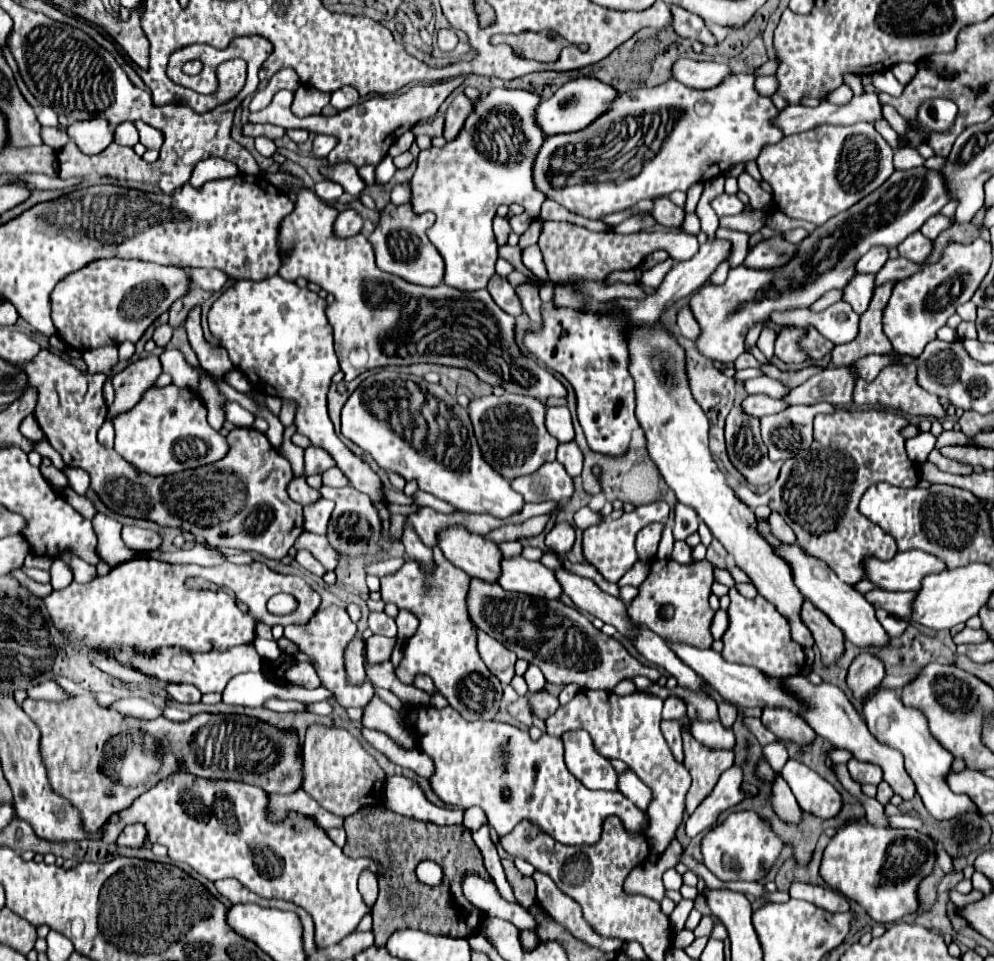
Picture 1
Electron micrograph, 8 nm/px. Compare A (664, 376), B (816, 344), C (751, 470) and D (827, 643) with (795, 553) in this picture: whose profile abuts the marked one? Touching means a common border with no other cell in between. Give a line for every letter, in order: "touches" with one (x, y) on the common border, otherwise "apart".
A: touches (783, 556)
B: apart
C: apart
D: touches (827, 616)

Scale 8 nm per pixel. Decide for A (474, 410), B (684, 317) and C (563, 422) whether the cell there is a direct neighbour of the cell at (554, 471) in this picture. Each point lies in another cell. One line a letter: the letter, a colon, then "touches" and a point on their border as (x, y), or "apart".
A: touches (534, 472)
B: apart
C: apart

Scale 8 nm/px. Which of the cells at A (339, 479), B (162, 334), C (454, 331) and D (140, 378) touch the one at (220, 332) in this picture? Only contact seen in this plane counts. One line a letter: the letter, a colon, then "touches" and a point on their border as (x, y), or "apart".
A: touches (344, 474)
B: apart
C: touches (333, 337)
D: apart

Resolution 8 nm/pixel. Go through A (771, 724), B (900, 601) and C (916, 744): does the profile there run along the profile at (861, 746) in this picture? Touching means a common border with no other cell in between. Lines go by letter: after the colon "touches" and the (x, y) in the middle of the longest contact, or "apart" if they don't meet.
A: touches (810, 726)
B: apart
C: touches (894, 749)

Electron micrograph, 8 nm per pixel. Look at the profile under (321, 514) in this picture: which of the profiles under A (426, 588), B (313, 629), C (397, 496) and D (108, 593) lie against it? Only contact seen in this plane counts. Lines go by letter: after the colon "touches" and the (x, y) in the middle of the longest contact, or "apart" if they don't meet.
A: apart
B: apart
C: apart
D: apart

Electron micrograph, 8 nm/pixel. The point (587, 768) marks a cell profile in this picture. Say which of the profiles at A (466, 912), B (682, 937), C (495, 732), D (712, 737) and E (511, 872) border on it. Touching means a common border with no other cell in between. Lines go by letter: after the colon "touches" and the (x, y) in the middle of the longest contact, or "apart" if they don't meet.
A: apart
B: apart
C: touches (576, 777)
D: apart
E: apart

